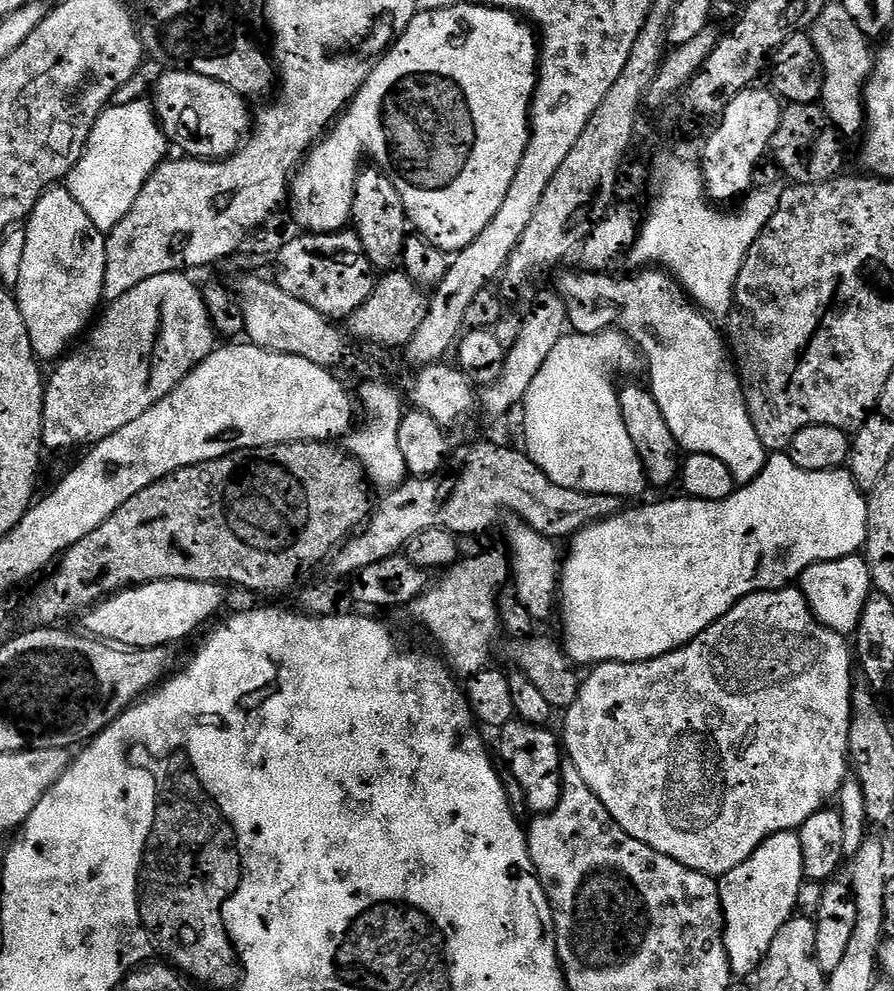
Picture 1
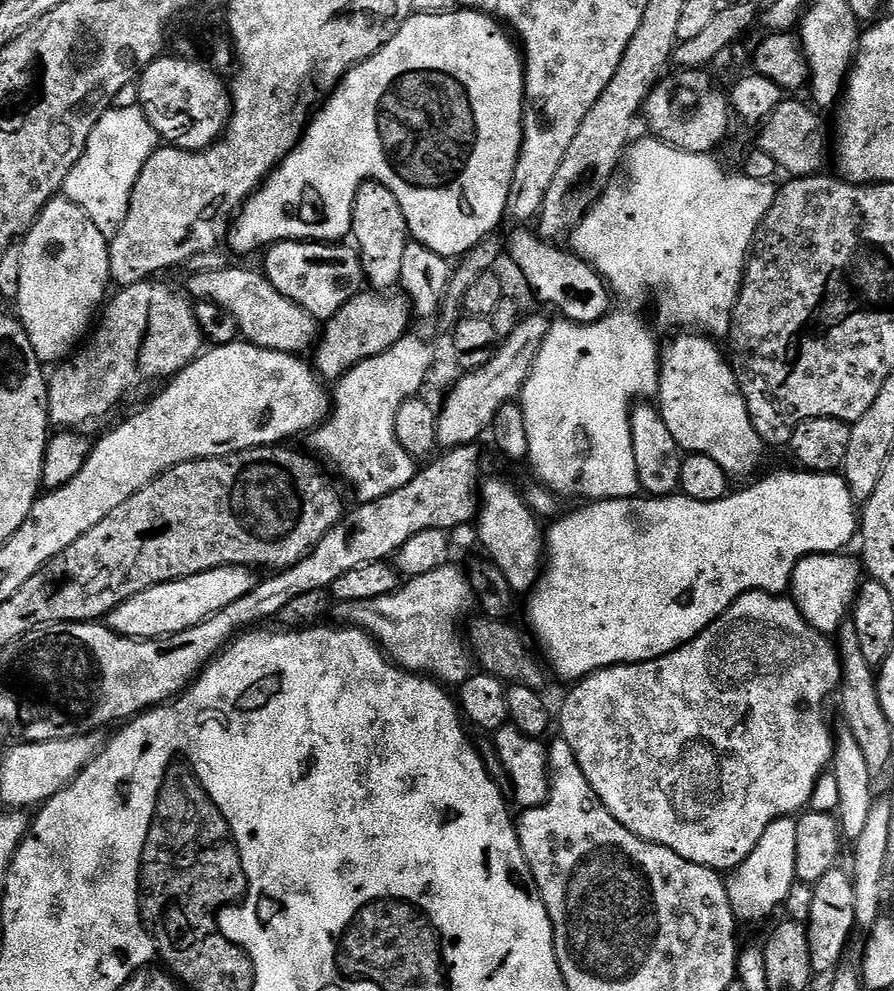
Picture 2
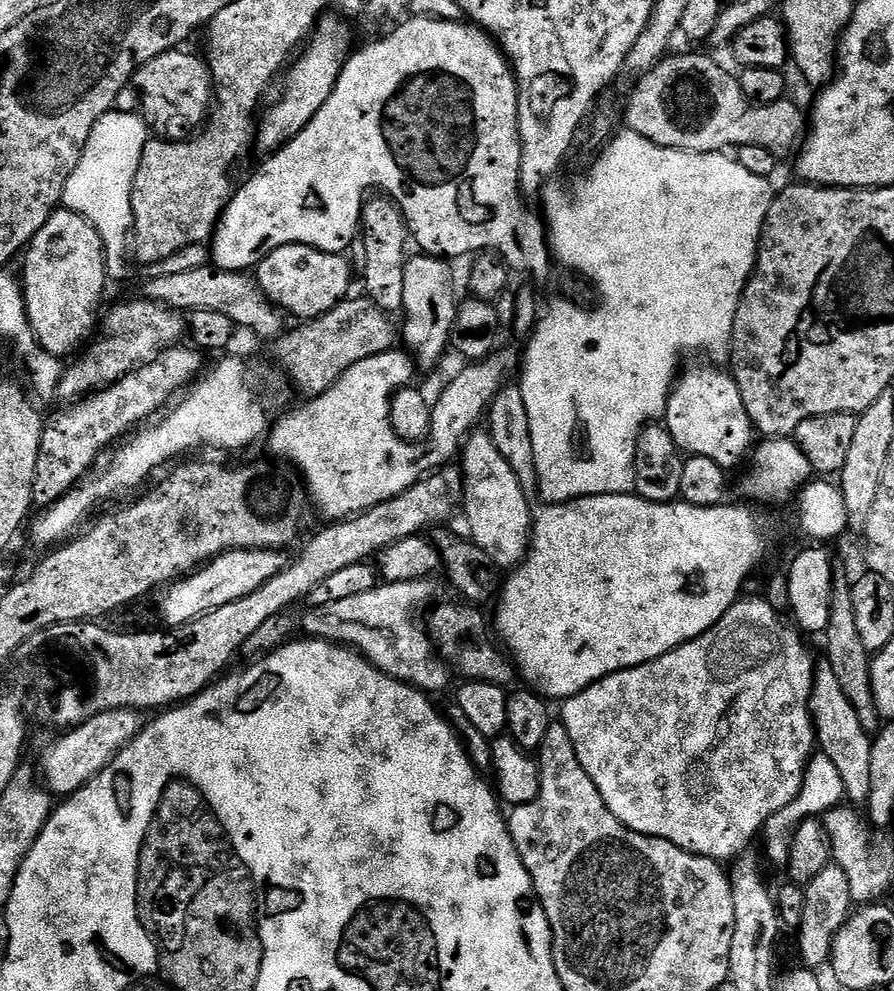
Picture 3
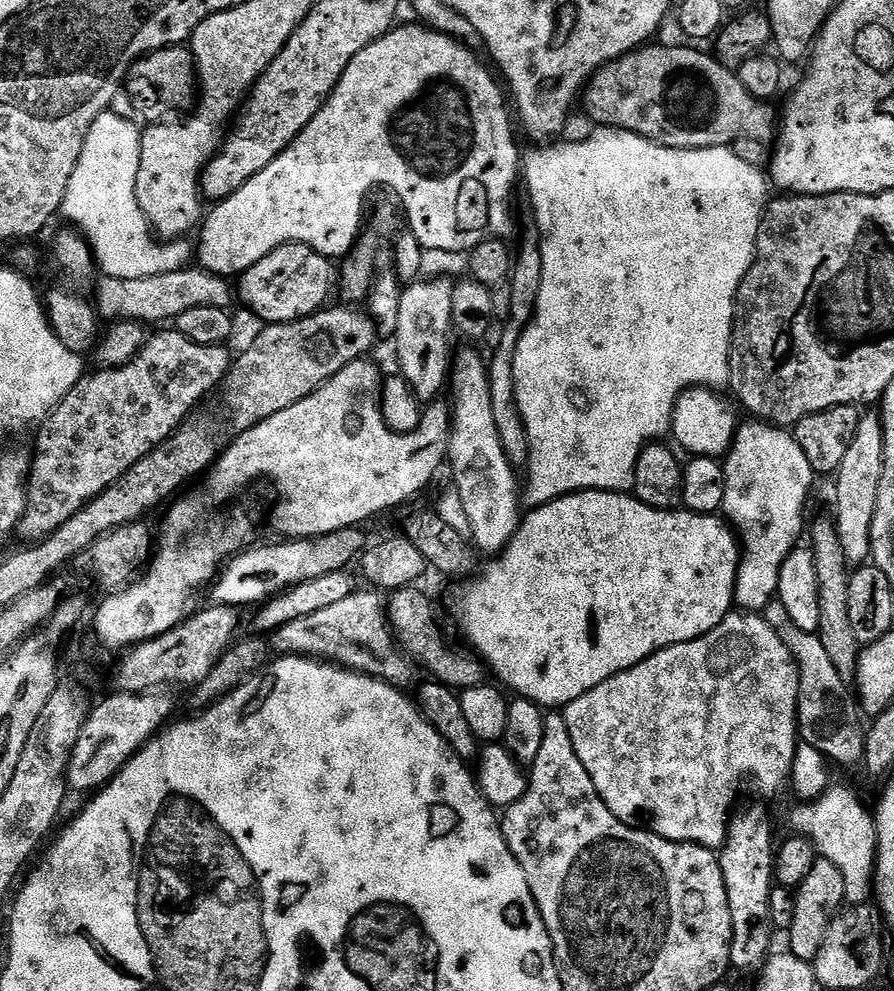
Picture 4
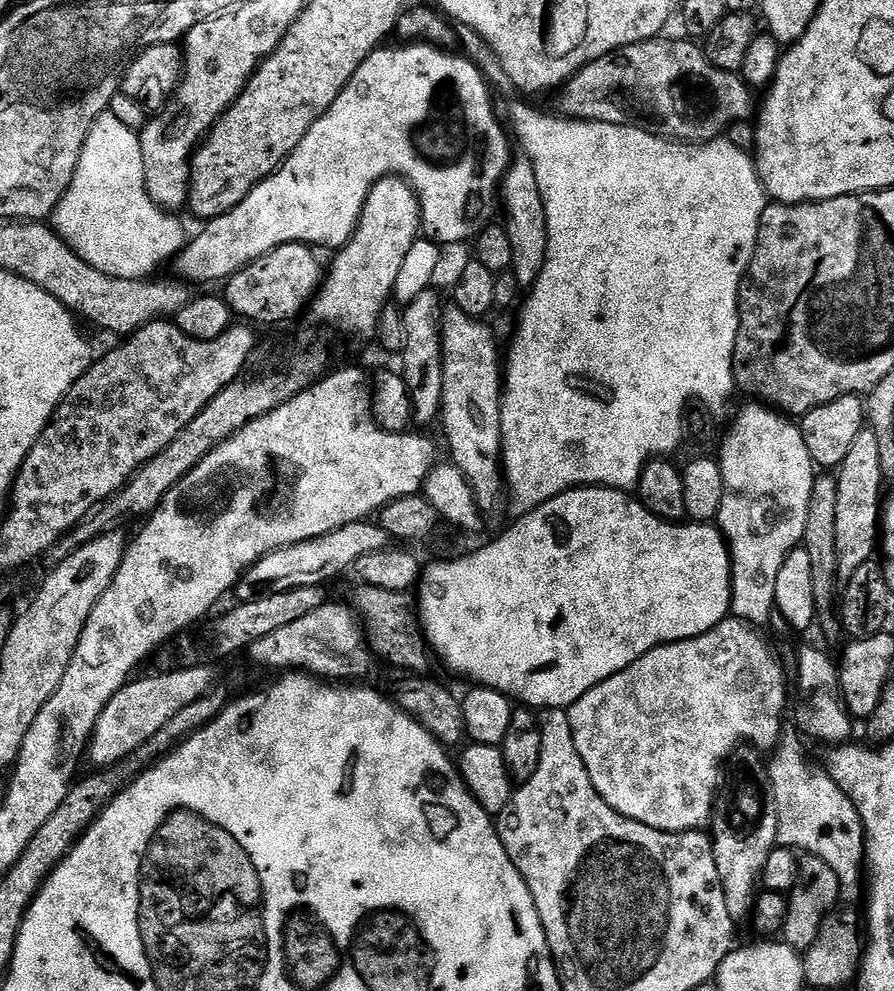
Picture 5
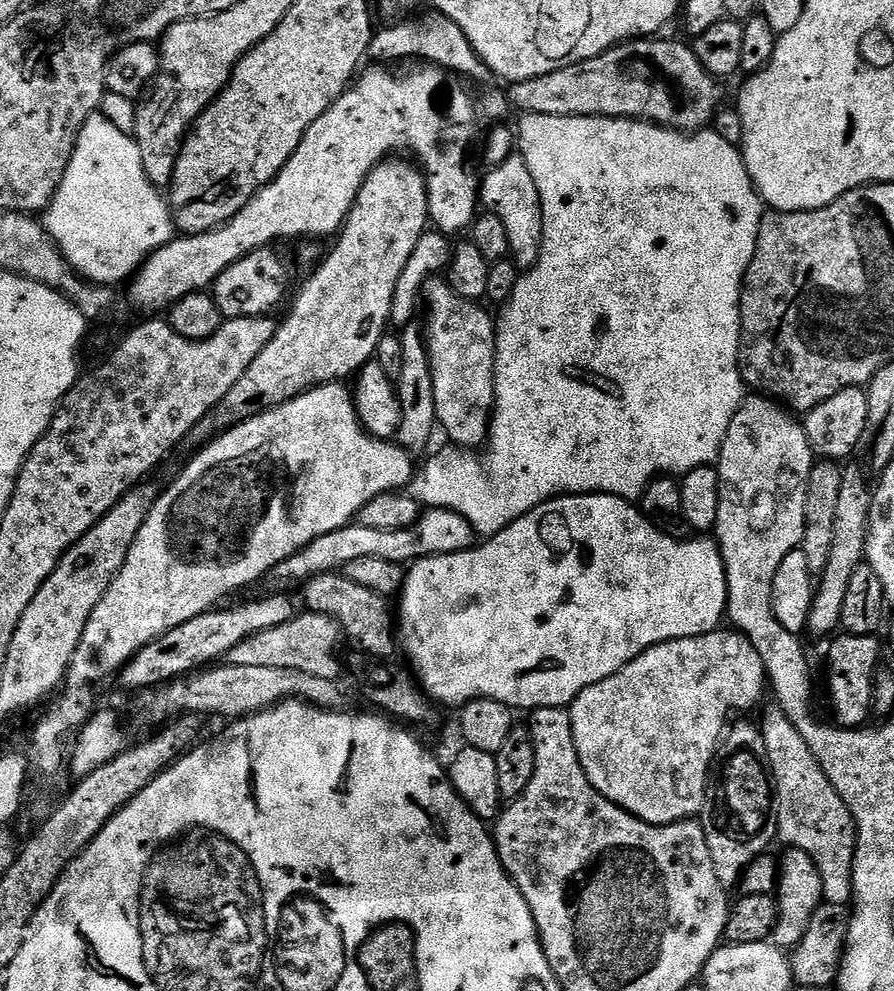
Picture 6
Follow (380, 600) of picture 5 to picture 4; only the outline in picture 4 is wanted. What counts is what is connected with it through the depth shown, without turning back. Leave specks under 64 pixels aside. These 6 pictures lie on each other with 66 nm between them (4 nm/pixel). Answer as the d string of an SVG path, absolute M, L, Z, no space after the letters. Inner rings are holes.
M419 587L403 588L387 597L386 607L390 623L398 637L398 643L421 669L428 668L433 681L444 684L453 690L473 688L485 683L490 672L483 660L467 647L455 648L448 641L444 628L440 625L440 616L432 605L432 600Z

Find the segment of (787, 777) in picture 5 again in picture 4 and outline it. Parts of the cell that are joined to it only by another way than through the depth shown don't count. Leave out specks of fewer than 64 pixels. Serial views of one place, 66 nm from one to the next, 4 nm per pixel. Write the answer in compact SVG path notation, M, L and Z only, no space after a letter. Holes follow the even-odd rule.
M830 786L827 790L820 795L820 797L811 802L800 802L795 805L797 808L792 812L792 832L804 836L806 839L811 840L815 845L817 853L823 859L834 862L834 866L838 866L838 871L842 873L842 878L846 882L846 890L844 891L844 899L849 905L854 904L867 904L873 899L874 896L874 877L876 874L876 818L871 811L868 812L864 809L864 804L851 792L848 788L836 788L836 786Z

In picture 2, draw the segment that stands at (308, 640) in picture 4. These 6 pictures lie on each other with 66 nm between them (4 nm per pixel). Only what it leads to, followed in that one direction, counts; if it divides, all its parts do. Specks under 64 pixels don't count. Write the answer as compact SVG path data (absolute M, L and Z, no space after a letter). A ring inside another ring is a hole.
M450 562L438 570L430 570L430 574L425 576L411 577L389 596L370 598L366 602L337 603L334 616L336 612L341 625L360 628L368 633L396 667L429 677L445 686L459 686L474 674L474 657L466 643L465 633L464 636L460 633L460 623L471 610L472 604L474 608L474 593L467 571L463 567L455 568L455 563Z

